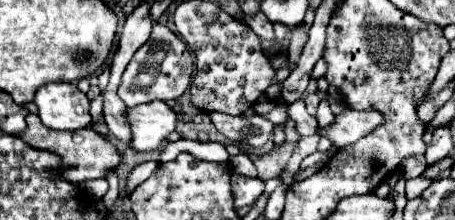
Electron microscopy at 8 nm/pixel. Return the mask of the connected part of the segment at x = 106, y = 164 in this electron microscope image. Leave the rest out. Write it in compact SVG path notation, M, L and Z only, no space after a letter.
M27 115L27 129L25 133L21 133L23 141L35 149L45 149L51 153L57 153L63 159L63 177L67 181L73 181L77 185L91 181L91 179L103 179L109 171L117 169L117 165L121 163L121 155L117 151L117 147L105 139L103 135L99 135L97 131L85 127L79 129L77 133L57 133L53 129L47 129L45 125L41 125L41 119L37 115Z

